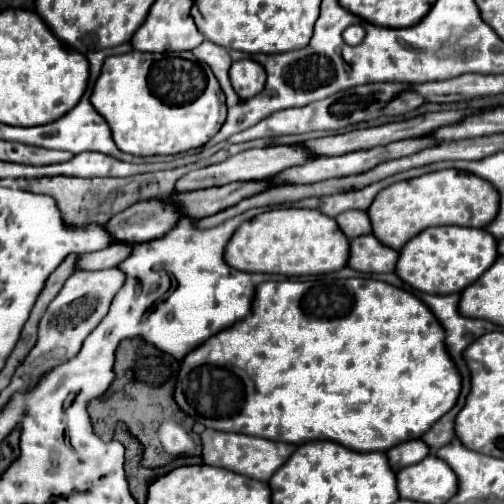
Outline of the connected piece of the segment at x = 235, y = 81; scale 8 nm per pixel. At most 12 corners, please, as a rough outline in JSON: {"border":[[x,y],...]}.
{"border":[[255,60],[233,62],[231,84],[241,100],[265,86],[265,70]]}

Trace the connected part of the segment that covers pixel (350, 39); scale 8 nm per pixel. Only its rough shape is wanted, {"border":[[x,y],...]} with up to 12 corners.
{"border":[[349,26],[343,32],[343,40],[351,46],[365,38],[361,26]]}

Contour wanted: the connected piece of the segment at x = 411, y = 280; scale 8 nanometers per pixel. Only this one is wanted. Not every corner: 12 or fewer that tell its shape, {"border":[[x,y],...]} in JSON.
{"border":[[437,226],[399,252],[401,280],[465,290],[497,258],[481,228]]}

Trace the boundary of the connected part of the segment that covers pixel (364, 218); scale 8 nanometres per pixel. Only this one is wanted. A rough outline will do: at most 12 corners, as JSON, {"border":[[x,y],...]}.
{"border":[[349,210],[335,220],[347,238],[373,232],[369,214]]}

